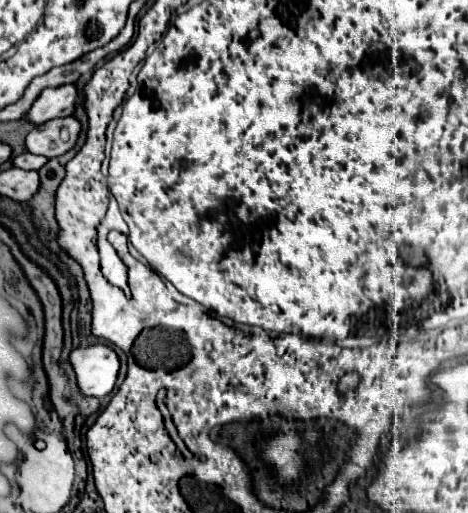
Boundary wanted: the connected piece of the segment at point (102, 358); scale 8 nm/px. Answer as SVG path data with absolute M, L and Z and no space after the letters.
M93 344L87 348L75 348L69 360L75 368L77 384L85 396L103 398L115 388L121 362L109 346Z

